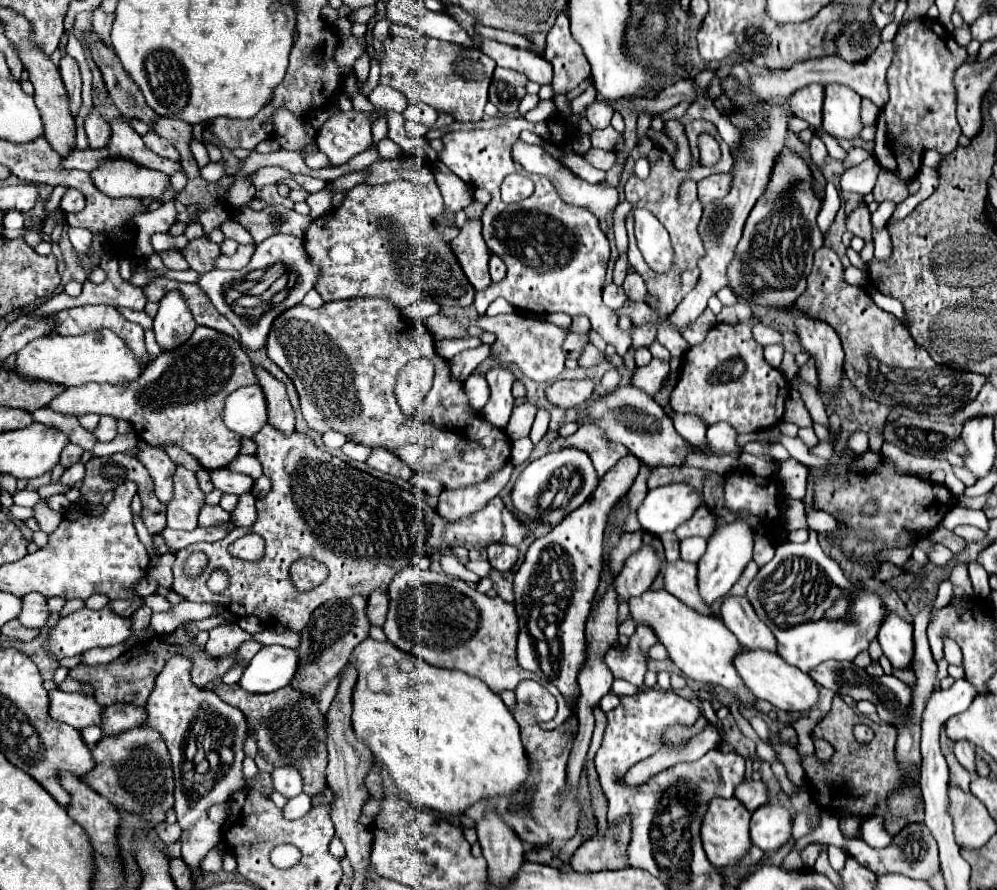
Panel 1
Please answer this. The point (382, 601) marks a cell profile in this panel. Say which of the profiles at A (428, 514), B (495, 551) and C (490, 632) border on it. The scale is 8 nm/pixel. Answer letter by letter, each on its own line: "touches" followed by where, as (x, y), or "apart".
A: touches (377, 588)
B: apart
C: touches (388, 607)

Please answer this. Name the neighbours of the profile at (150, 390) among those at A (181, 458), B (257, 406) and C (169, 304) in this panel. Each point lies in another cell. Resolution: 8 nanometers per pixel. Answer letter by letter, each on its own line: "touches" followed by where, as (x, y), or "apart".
A: touches (184, 451)
B: touches (223, 409)
C: touches (183, 342)

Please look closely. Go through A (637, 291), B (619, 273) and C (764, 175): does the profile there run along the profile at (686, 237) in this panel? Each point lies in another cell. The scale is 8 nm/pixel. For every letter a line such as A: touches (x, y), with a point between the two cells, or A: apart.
A: touches (644, 282)
B: touches (627, 262)
C: touches (697, 262)

